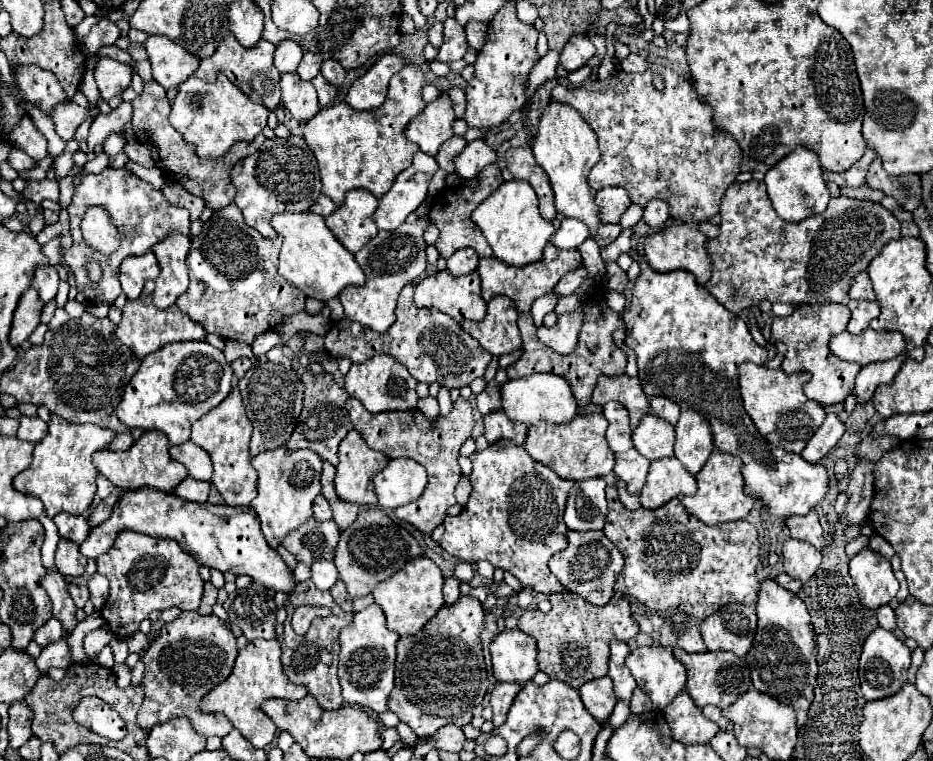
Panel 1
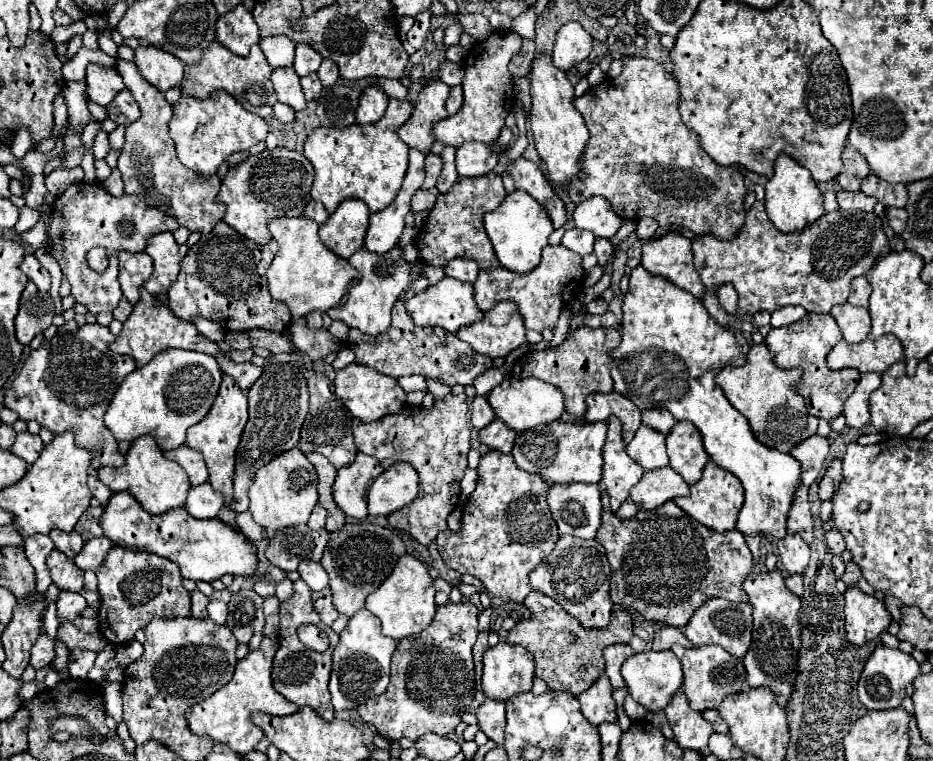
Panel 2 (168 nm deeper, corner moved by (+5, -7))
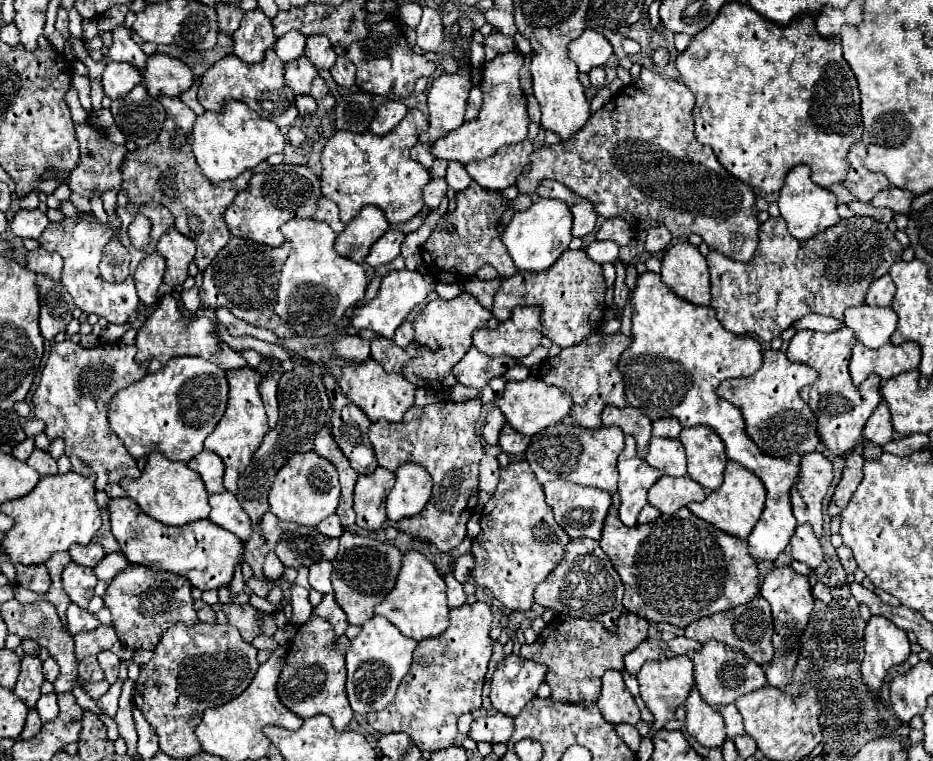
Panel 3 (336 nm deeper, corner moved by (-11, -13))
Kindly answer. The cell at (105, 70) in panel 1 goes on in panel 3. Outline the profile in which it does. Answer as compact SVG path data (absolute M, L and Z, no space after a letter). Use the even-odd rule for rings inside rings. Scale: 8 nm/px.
M108 63L102 73L104 95L110 99L122 99L138 83L142 83L142 75L130 63Z

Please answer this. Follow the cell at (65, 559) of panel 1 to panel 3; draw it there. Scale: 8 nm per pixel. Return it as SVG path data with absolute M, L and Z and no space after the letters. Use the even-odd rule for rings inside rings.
M68 563L62 571L62 585L68 597L82 609L88 607L92 595L94 595L94 585L98 583L94 571L90 567L82 567L78 563Z

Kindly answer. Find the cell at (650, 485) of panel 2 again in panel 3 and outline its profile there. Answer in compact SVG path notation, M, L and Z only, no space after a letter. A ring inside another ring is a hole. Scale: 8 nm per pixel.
M664 475L648 491L648 503L656 507L660 513L676 513L690 501L704 501L704 499L706 491L702 489L702 485L692 481L688 475L684 477Z

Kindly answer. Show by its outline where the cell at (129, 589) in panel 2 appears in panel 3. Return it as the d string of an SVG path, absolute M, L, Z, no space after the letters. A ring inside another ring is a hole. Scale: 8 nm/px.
M128 565L120 571L106 595L104 603L112 613L112 625L118 639L132 651L136 649L154 649L162 631L170 625L182 621L186 625L196 625L196 611L192 599L192 585L182 575L172 575L170 571L156 571L152 567Z

